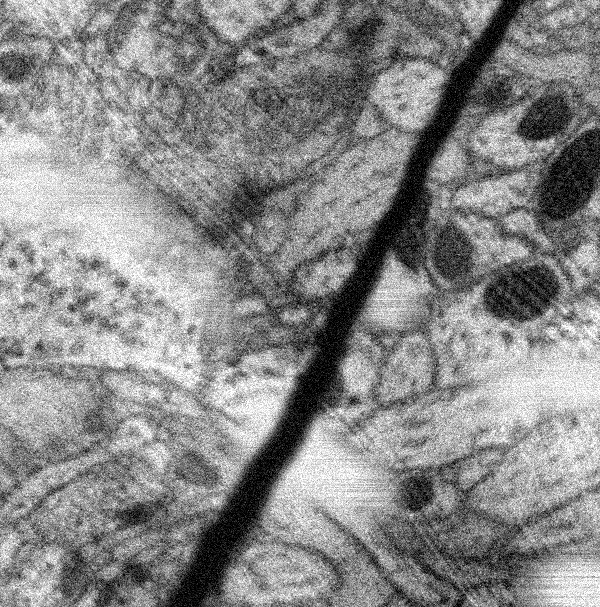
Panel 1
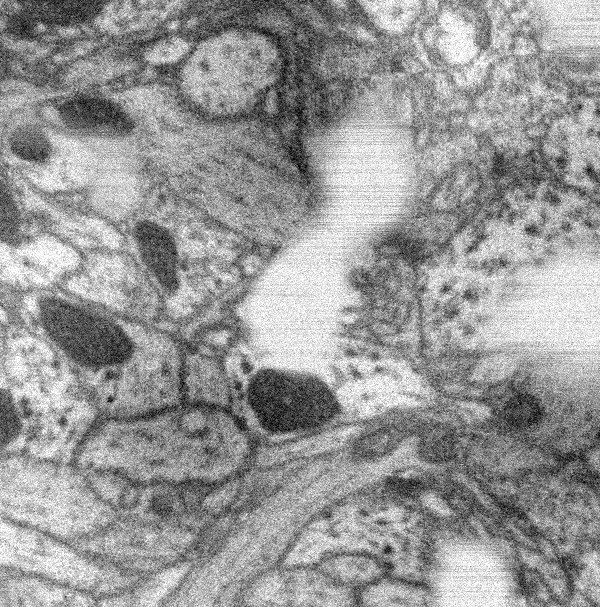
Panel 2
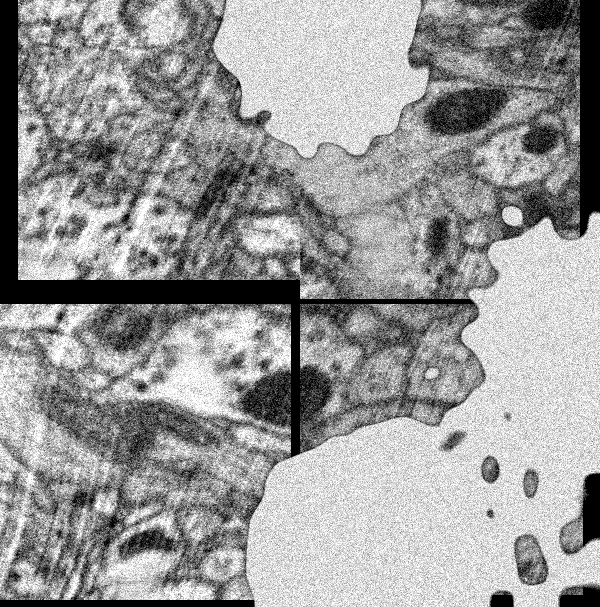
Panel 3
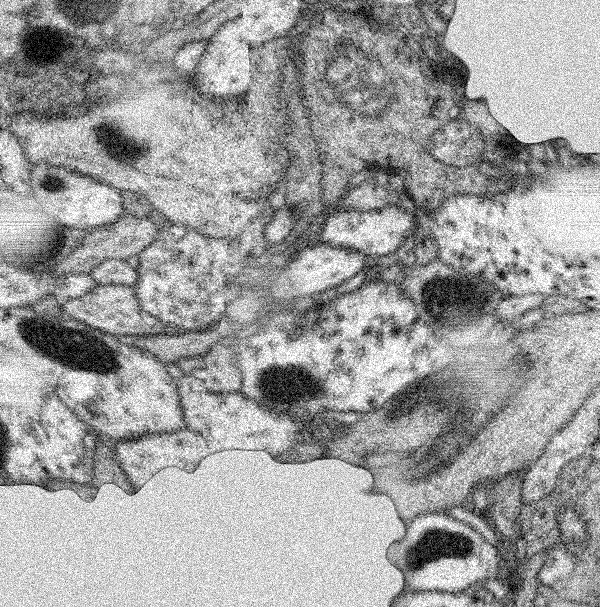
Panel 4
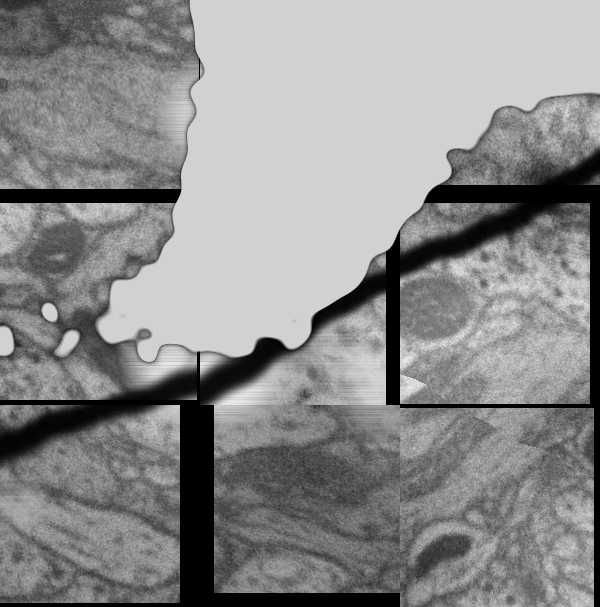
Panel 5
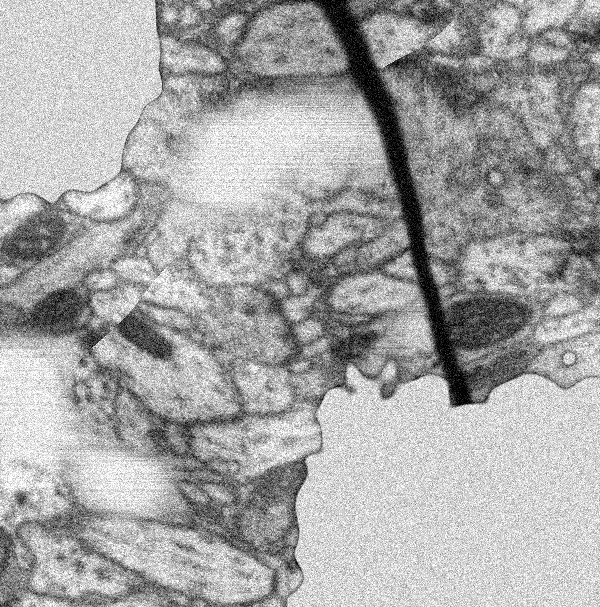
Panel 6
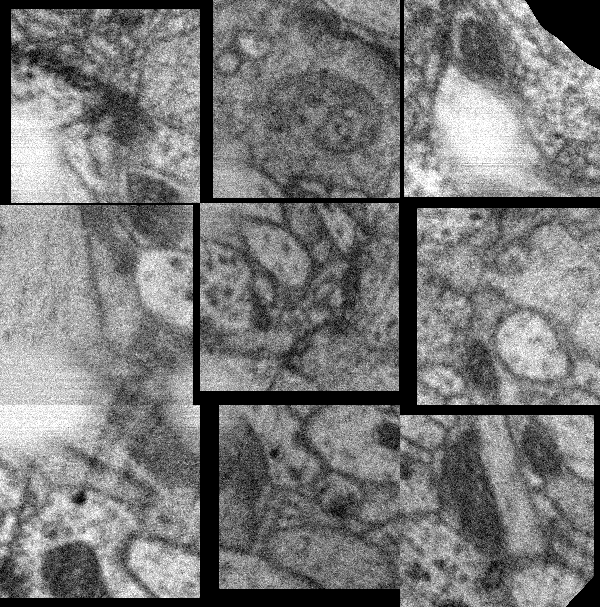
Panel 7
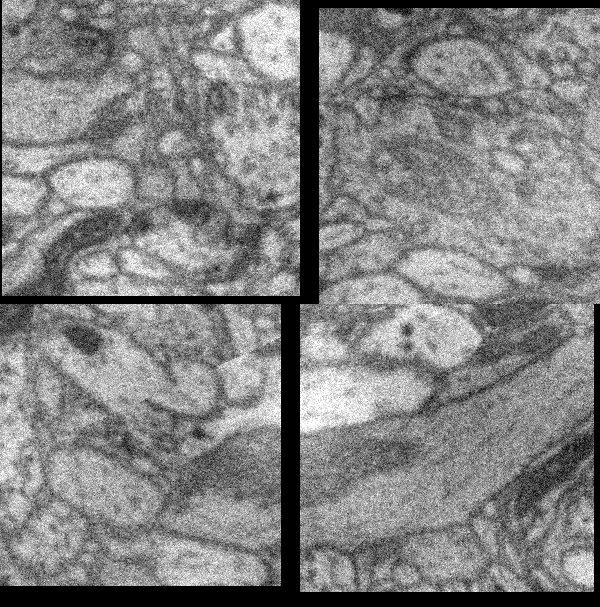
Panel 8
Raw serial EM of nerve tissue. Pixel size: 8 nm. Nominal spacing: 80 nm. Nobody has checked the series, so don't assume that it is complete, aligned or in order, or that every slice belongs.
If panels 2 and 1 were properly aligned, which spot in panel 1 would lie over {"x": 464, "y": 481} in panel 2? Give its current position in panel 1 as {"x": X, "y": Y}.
{"x": 169, "y": 498}

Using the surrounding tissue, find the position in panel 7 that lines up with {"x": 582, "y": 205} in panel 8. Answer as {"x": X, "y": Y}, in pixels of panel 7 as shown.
{"x": 171, "y": 55}

